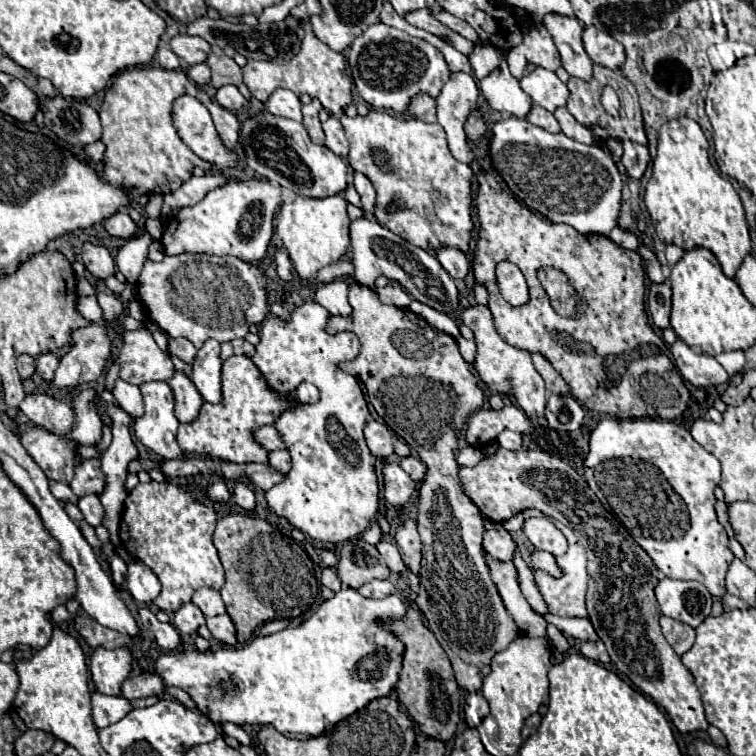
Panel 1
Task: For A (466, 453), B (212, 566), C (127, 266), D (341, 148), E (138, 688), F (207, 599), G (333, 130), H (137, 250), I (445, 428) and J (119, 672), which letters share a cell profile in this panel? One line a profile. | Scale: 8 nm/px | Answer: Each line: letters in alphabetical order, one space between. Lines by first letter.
A
B
C H
D G
E
F
I
J

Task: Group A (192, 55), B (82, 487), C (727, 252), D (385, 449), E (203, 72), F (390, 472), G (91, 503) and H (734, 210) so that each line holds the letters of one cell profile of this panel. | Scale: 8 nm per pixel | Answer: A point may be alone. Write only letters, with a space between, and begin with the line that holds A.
A
B
C H
D
E
F
G

